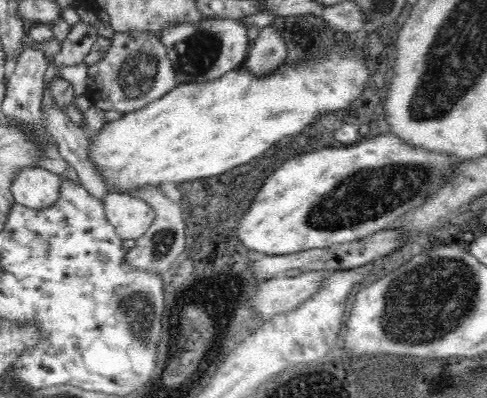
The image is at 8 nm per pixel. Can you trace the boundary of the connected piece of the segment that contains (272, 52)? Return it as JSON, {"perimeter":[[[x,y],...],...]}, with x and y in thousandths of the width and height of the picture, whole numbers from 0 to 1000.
{"perimeter":[[[548,63],[534,73],[530,95],[511,113],[499,171],[524,193],[538,193],[567,181],[587,148],[587,103],[559,63]]]}

